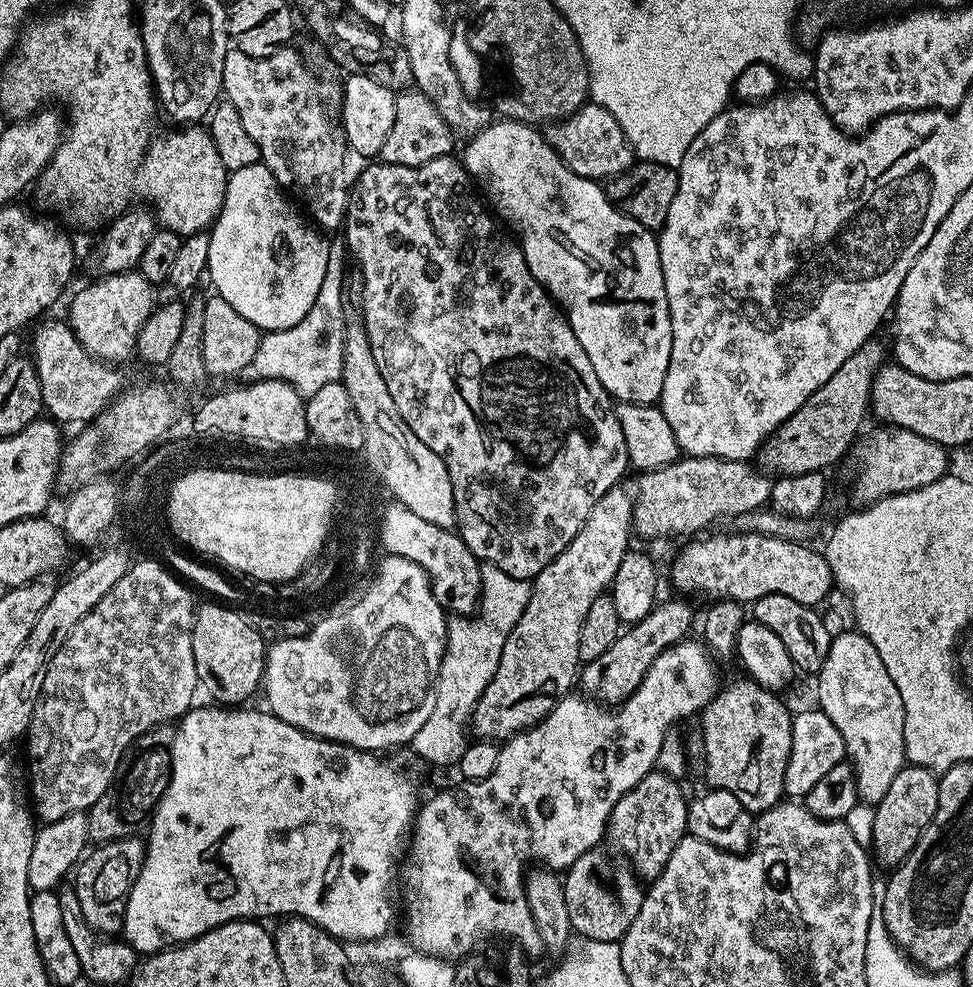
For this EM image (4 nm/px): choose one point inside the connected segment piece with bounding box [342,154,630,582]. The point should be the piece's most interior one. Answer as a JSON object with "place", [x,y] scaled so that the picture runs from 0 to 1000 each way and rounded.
{"place":[496,370]}

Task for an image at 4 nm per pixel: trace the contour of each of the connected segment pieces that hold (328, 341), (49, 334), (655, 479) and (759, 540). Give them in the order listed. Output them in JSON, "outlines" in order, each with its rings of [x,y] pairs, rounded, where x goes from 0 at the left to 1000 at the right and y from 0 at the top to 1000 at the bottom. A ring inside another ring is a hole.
{"outlines":[[[[348,242],[337,243],[339,265],[335,265],[335,282],[331,282],[331,291],[319,318],[294,334],[272,336],[268,339],[265,359],[261,359],[259,373],[264,382],[272,385],[289,385],[313,403],[327,399],[331,391],[339,391],[349,385],[354,370],[354,259]]],[[[46,323],[46,328],[34,338],[31,357],[31,363],[38,373],[39,384],[42,387],[44,412],[48,420],[63,431],[89,431],[100,421],[104,421],[108,413],[123,400],[124,374],[107,369],[94,361],[74,337],[73,328],[65,323],[48,324]]],[[[704,461],[692,470],[672,474],[669,478],[655,481],[650,504],[650,538],[655,544],[674,547],[677,543],[703,543],[719,541],[735,527],[764,525],[772,519],[782,518],[793,506],[794,483],[786,480],[776,469],[764,466],[747,466],[737,462]]],[[[760,538],[749,543],[724,541],[708,546],[691,571],[691,592],[699,599],[696,601],[725,600],[729,609],[756,608],[766,614],[779,606],[787,606],[787,602],[808,602],[816,606],[816,610],[843,614],[851,599],[856,599],[855,579],[846,558],[839,556],[838,559],[826,549]]]]}

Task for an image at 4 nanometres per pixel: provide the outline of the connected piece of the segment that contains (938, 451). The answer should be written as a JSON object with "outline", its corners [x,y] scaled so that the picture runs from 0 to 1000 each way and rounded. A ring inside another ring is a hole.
{"outline":[[[917,432],[909,437],[913,438],[889,441],[879,451],[880,487],[876,490],[876,503],[881,507],[881,512],[891,513],[912,503],[943,496],[975,481],[976,458],[970,451],[956,448],[956,444],[948,444],[948,440],[939,440],[930,434]]]}

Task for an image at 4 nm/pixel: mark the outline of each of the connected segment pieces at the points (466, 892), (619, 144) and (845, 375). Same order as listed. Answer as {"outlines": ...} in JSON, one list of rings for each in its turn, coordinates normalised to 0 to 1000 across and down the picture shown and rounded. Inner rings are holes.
{"outlines":[[[[704,646],[698,652],[691,652],[668,675],[664,687],[643,707],[632,715],[622,715],[612,708],[599,703],[585,703],[579,705],[559,727],[539,742],[533,742],[531,746],[525,746],[523,750],[517,751],[514,763],[512,764],[512,776],[508,776],[508,784],[504,788],[494,790],[482,790],[473,792],[470,798],[460,798],[457,802],[452,802],[449,806],[444,806],[435,812],[428,825],[428,830],[421,844],[423,851],[423,868],[419,871],[419,880],[415,883],[415,908],[419,911],[419,952],[429,966],[436,966],[440,969],[455,970],[459,974],[469,975],[480,969],[486,963],[492,961],[494,957],[505,948],[523,948],[523,953],[529,954],[542,966],[544,970],[550,971],[554,965],[560,964],[557,950],[549,938],[549,926],[545,926],[545,918],[541,914],[539,905],[539,889],[541,887],[541,876],[550,873],[552,876],[568,881],[583,881],[599,863],[609,862],[614,858],[616,851],[620,852],[625,840],[625,830],[639,804],[646,802],[664,784],[675,777],[677,761],[680,760],[682,746],[696,737],[698,729],[703,729],[706,725],[714,726],[724,720],[724,716],[735,707],[738,700],[736,693],[736,673],[731,661],[718,647]]],[[[603,104],[588,118],[572,122],[562,127],[561,141],[563,147],[573,156],[573,160],[590,176],[604,182],[624,184],[630,178],[645,173],[652,165],[652,155],[639,128],[631,124],[631,116],[619,107]]],[[[900,342],[891,344],[879,359],[869,363],[869,367],[861,371],[859,378],[844,393],[837,395],[837,399],[832,399],[832,403],[828,403],[828,407],[820,415],[816,415],[816,419],[808,424],[808,428],[804,428],[804,432],[800,432],[800,436],[795,436],[792,442],[781,451],[775,466],[786,479],[811,482],[829,478],[847,478],[854,470],[861,469],[871,456],[873,459],[885,441],[884,433],[887,432],[888,425],[893,425],[894,421],[896,388],[900,382],[900,376],[911,367],[909,353],[902,345],[903,343]]]]}

